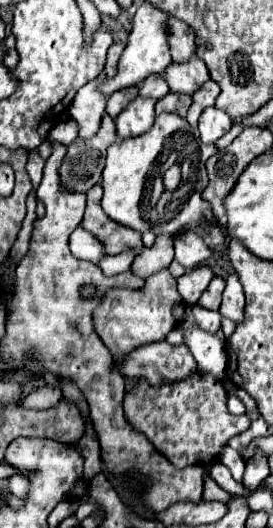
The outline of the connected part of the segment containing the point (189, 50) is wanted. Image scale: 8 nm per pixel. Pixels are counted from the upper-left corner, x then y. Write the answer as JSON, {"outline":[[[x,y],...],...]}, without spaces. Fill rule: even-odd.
{"outline":[[[169,17],[169,46],[172,60],[183,63],[195,55],[195,31],[183,21]]]}

